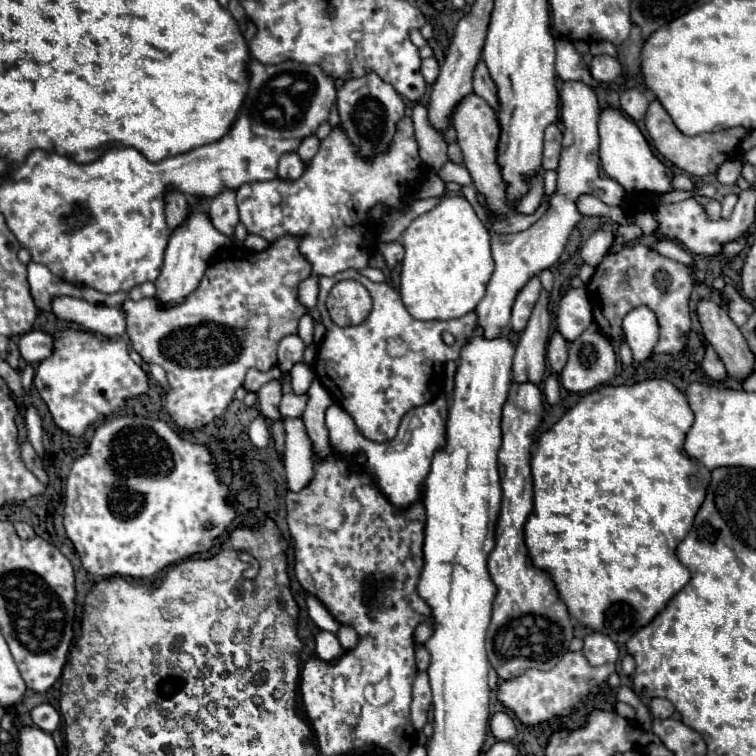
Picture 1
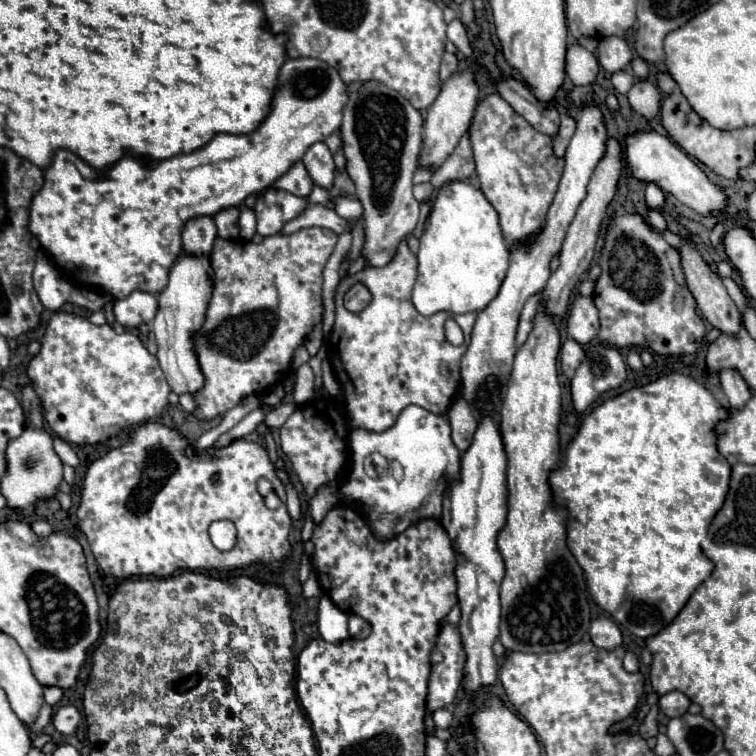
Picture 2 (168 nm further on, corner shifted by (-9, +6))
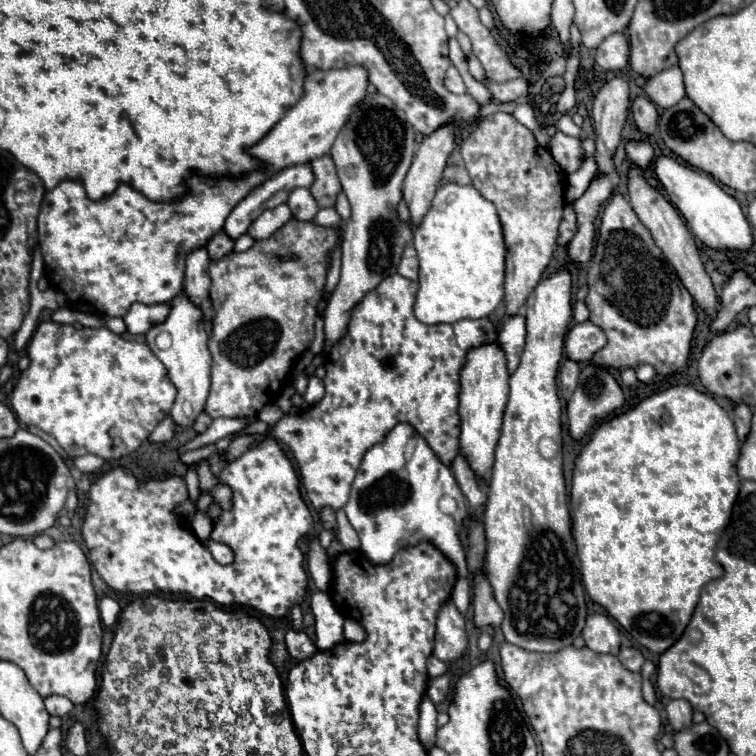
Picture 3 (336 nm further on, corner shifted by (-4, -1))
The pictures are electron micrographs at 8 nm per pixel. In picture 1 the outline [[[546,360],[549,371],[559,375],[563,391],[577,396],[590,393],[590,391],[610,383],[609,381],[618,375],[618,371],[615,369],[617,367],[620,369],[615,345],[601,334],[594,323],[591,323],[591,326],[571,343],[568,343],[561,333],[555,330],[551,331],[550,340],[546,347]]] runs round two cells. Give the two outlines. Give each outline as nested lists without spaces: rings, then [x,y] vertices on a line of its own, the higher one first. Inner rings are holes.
[[[591,323],[591,326],[578,339],[568,345],[569,360],[559,375],[563,391],[577,396],[587,394],[610,383],[609,381],[618,375],[618,371],[615,371],[617,367],[620,369],[617,349],[610,339],[601,334],[594,323]]]
[[[555,330],[551,331],[550,340],[546,347],[547,367],[551,373],[560,375],[564,370],[569,360],[568,350],[568,341],[564,336]]]

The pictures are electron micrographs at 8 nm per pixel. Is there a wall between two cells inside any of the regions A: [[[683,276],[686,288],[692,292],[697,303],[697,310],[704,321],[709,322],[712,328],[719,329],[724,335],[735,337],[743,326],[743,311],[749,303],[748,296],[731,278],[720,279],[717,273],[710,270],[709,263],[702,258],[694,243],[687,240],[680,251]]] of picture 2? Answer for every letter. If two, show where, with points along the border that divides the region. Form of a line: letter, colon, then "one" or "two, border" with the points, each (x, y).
A: two, border (721, 279), (721, 283), (735, 306), (742, 312)

